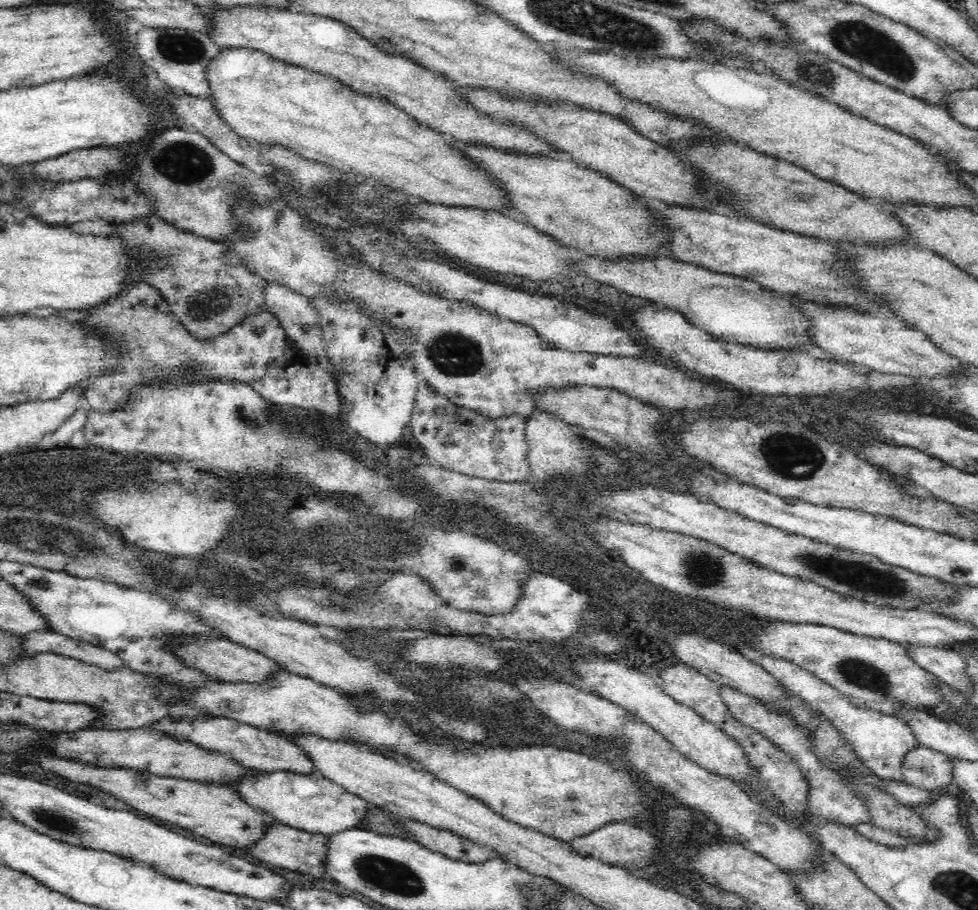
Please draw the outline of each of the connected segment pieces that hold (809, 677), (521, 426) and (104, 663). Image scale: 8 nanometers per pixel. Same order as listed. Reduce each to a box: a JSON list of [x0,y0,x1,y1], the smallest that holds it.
[[754,655,919,782],[410,378,533,482],[23,633,128,672]]

